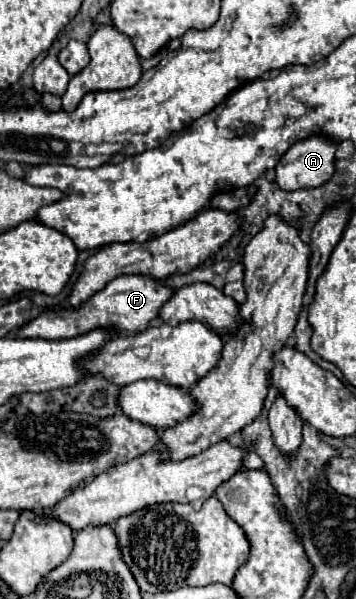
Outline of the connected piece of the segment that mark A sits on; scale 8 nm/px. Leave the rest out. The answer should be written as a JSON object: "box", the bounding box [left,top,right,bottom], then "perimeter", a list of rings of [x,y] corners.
{"box":[277,133,339,191],"perimeter":[[[321,133],[297,141],[277,165],[277,185],[285,191],[295,191],[327,183],[335,173],[337,147],[339,143]]]}

